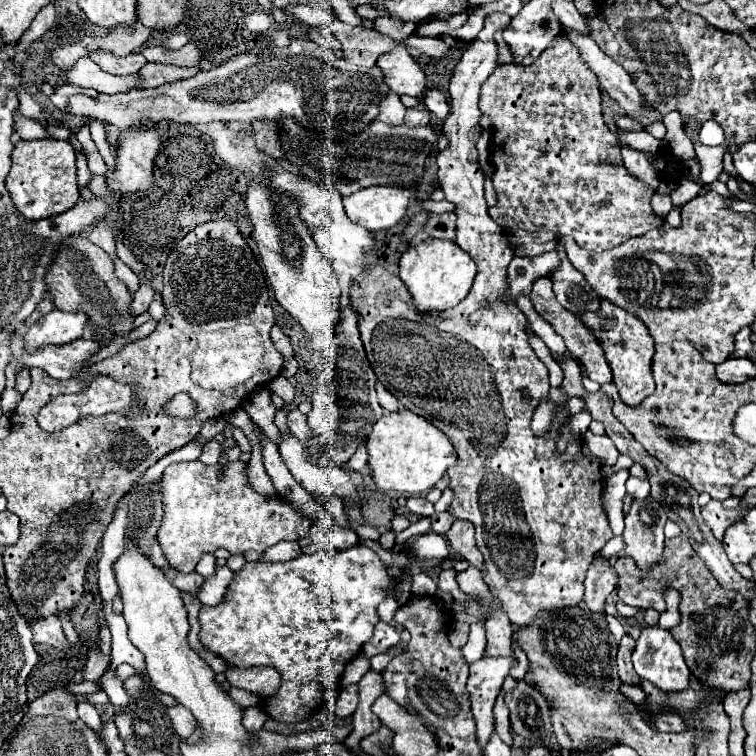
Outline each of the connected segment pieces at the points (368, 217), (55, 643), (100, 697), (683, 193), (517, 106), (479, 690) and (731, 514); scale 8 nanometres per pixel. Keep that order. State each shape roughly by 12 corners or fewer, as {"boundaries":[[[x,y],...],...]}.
{"boundaries":[[[373,186],[347,196],[351,222],[373,232],[405,216],[417,186]],[[57,616],[31,624],[37,644],[69,650]],[[104,691],[84,695],[75,694],[77,704],[91,702],[93,705],[110,701]],[[683,178],[671,192],[673,206],[681,208],[697,196],[699,180]],[[559,34],[497,66],[503,228],[605,252],[659,226]],[[513,658],[471,664],[467,692],[481,750],[493,734],[493,704]],[[717,500],[701,510],[703,520],[715,536],[723,536],[739,510],[727,510]]]}

